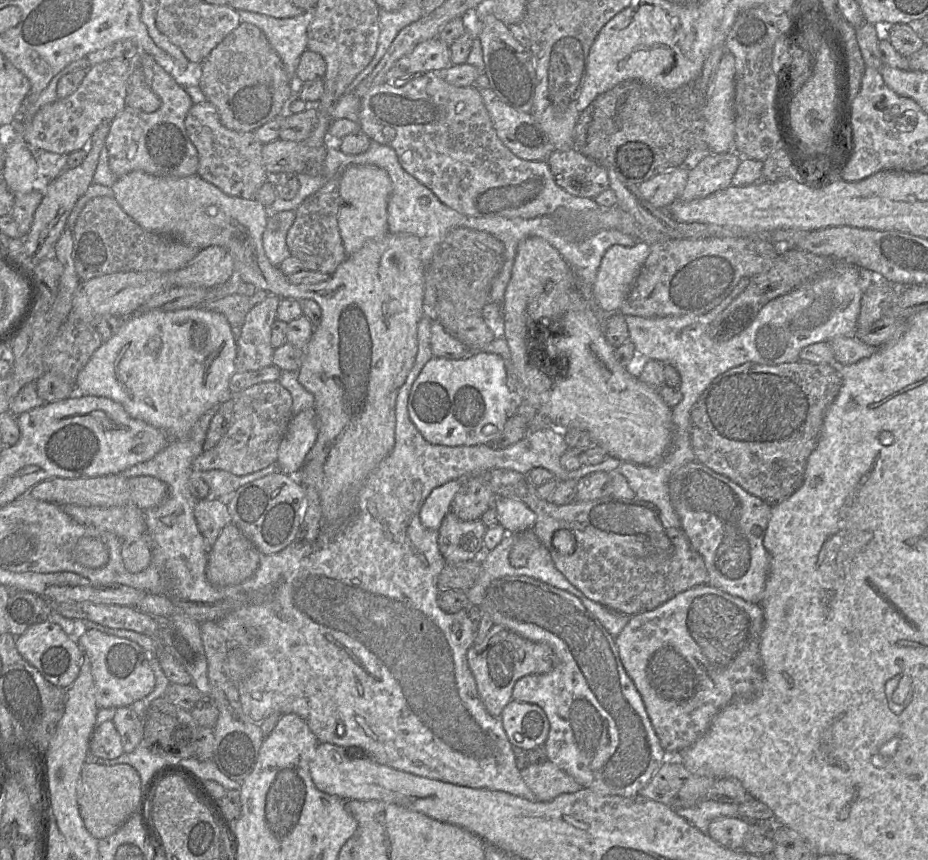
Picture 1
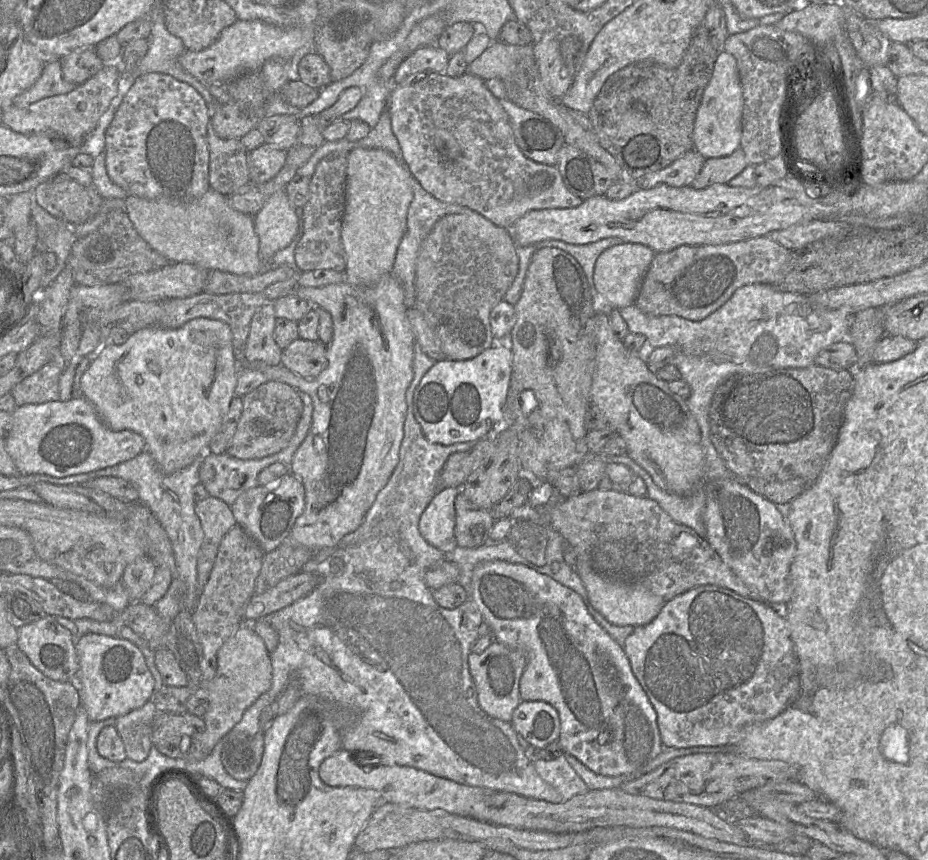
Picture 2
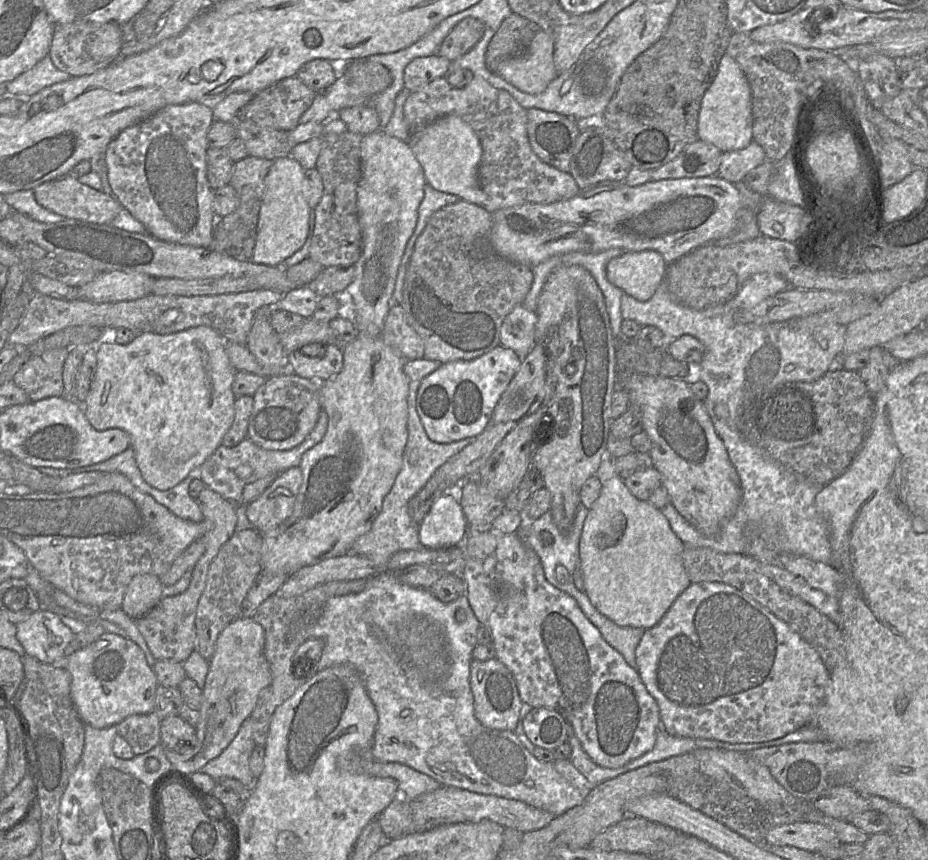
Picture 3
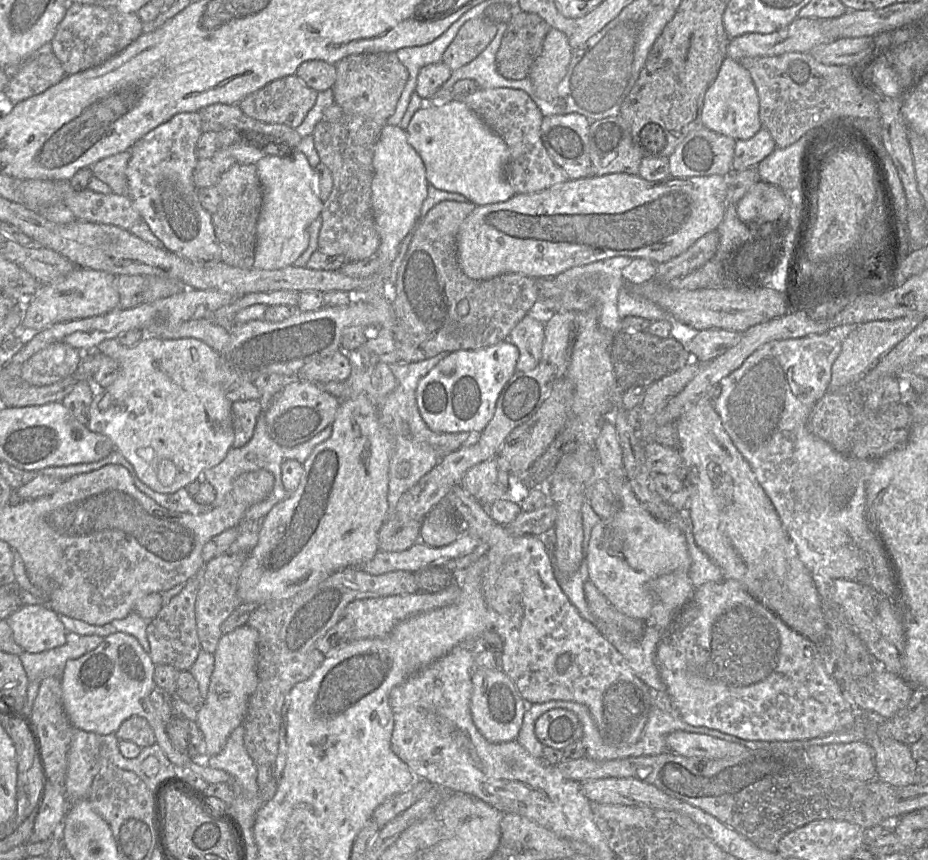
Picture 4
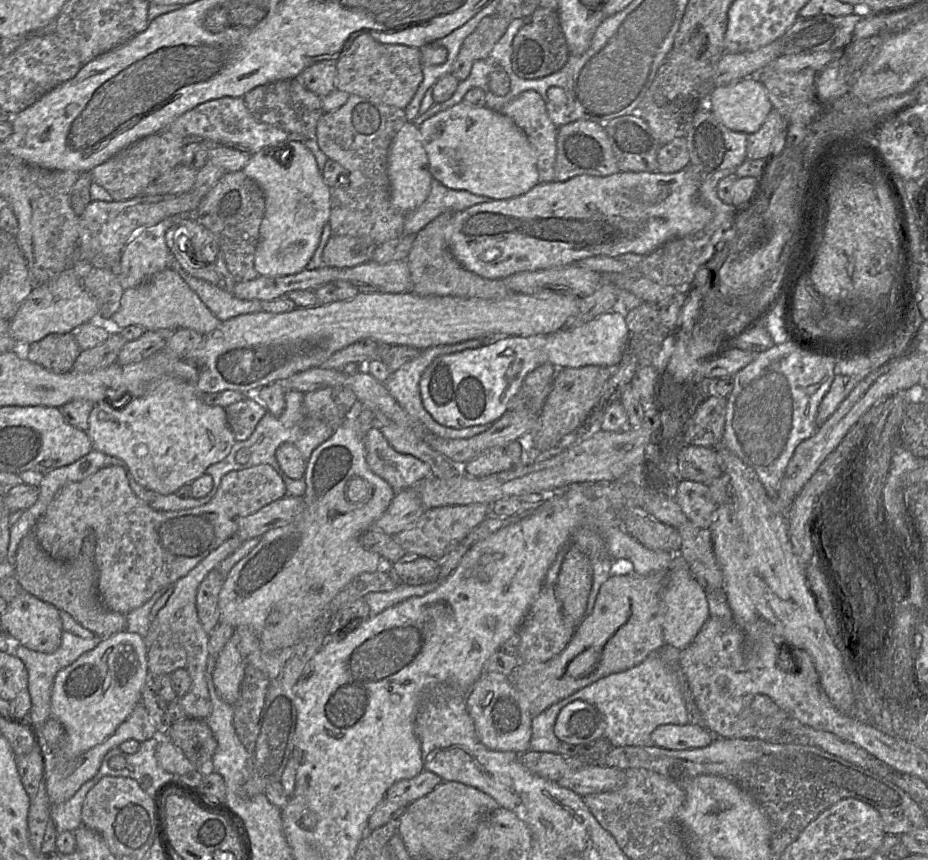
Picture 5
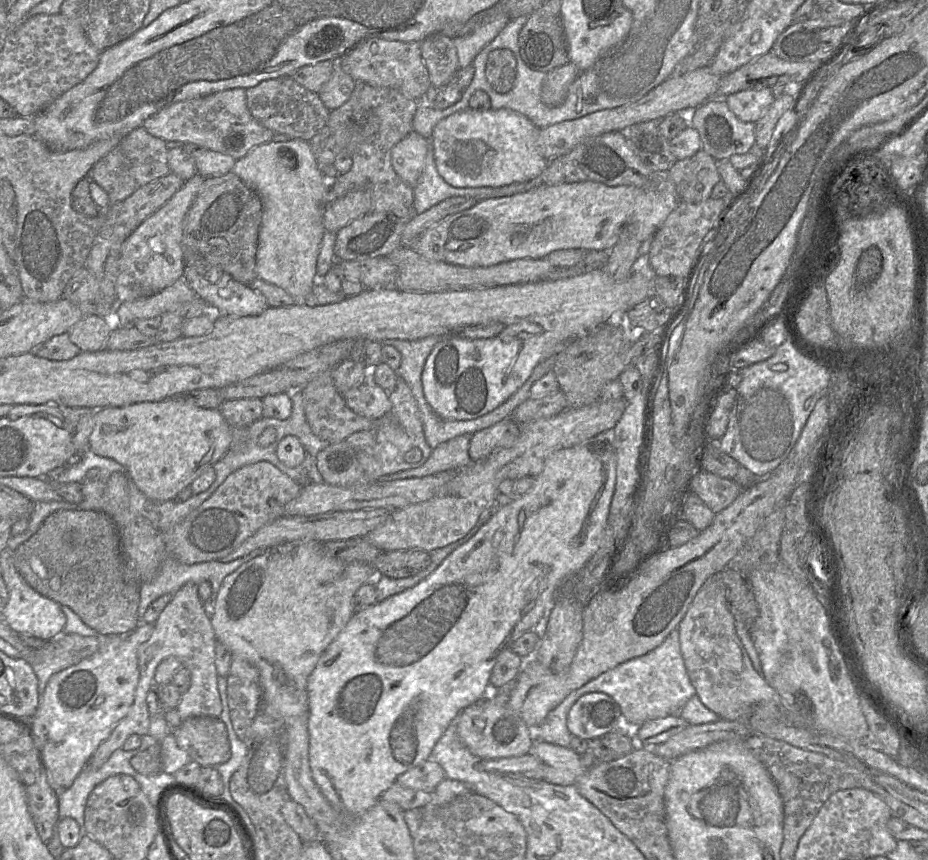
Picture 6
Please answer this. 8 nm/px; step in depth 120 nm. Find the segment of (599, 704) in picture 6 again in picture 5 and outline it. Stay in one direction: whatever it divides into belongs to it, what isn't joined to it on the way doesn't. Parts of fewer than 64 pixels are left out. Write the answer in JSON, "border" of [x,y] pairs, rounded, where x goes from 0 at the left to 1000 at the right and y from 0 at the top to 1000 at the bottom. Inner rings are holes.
{"border":[[[622,813],[603,826],[597,852],[605,863],[626,866],[650,857],[652,847],[651,835],[643,822]]]}

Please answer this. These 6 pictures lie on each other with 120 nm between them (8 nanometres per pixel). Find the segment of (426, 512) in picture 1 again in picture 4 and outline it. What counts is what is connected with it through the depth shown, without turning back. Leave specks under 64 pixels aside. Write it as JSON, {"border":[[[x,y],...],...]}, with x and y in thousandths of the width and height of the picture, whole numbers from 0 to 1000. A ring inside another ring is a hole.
{"border":[[[482,580],[473,584],[456,603],[452,630],[476,636],[489,630],[498,620],[496,603]]]}

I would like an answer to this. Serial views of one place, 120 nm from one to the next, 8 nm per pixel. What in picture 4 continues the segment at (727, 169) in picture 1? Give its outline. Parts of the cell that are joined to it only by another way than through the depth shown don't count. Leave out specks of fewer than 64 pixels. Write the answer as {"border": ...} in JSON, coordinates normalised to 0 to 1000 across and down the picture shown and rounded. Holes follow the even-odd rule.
{"border":[[[820,149],[805,163],[793,163],[789,190],[790,199],[801,199],[815,194],[837,172],[831,156]]]}

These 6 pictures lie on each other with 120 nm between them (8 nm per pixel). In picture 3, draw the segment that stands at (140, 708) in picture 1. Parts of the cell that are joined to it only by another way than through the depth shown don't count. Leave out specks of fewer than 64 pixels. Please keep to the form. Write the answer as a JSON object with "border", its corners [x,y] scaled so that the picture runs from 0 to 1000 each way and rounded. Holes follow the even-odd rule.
{"border":[[[168,827],[140,831],[125,843],[126,852],[137,862],[144,878],[151,878],[172,865],[172,837]]]}

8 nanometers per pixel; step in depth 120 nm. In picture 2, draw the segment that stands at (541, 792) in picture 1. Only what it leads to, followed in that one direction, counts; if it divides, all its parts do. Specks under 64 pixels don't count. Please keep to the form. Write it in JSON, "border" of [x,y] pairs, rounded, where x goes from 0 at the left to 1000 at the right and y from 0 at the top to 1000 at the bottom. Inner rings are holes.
{"border":[[[608,878],[597,884],[579,884],[574,887],[581,902],[597,915],[609,931],[634,919]]]}

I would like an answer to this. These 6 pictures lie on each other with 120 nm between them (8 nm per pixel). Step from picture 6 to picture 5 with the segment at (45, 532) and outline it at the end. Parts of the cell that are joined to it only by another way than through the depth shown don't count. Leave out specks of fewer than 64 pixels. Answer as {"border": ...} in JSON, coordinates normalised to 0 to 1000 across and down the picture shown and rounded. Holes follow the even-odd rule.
{"border":[[[33,616],[22,630],[16,652],[16,670],[24,686],[40,694],[46,700],[59,705],[75,714],[89,729],[97,733],[108,743],[136,733],[136,714],[117,709],[106,688],[106,664],[102,656],[101,622],[89,628],[87,641],[82,650],[68,653],[56,649],[42,634]]]}

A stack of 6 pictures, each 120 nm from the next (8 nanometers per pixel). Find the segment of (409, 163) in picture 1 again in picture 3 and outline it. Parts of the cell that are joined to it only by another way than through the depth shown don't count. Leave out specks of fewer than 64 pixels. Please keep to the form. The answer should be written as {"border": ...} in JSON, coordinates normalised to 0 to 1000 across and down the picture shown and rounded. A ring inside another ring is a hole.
{"border":[[[511,87],[509,94],[499,102],[490,102],[481,90],[475,90],[467,93],[456,103],[444,107],[435,121],[435,140],[442,150],[442,157],[482,134],[495,135],[509,148],[517,163],[519,183],[516,191],[516,212],[525,227],[524,241],[520,242],[527,248],[566,236],[592,237],[616,230],[624,224],[625,220],[613,201],[585,188],[574,177],[568,156],[568,127],[546,106],[531,101],[515,87]]]}

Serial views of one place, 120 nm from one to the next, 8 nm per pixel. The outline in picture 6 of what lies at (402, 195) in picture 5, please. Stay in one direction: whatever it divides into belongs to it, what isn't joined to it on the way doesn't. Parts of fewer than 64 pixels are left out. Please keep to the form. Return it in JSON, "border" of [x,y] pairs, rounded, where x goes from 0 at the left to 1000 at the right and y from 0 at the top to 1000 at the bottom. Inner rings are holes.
{"border":[[[446,151],[422,173],[422,194],[432,210],[443,219],[454,206],[461,174],[462,162]]]}

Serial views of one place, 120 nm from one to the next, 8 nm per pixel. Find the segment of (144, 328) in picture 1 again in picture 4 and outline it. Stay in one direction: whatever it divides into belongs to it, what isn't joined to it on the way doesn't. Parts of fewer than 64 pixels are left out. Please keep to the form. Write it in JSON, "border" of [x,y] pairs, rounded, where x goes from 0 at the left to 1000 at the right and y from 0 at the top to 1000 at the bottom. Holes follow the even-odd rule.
{"border":[[[155,391],[155,393],[144,402],[133,402],[125,393],[115,394],[105,401],[103,408],[125,419],[129,424],[129,431],[120,448],[113,451],[103,451],[96,474],[96,488],[93,495],[97,501],[113,506],[121,513],[124,523],[128,524],[142,541],[152,560],[167,572],[184,574],[200,566],[212,557],[218,558],[217,553],[220,547],[233,542],[244,531],[252,513],[249,477],[251,467],[242,460],[242,450],[236,443],[237,414],[234,408],[211,393],[176,394],[166,391]]]}

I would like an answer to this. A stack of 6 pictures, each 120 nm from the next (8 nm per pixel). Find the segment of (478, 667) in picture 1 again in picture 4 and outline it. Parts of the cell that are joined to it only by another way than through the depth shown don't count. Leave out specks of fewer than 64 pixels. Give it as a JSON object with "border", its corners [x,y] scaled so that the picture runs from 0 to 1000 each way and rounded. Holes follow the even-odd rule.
{"border":[[[511,769],[511,773],[509,776],[509,783],[508,783],[508,792],[509,792],[509,797],[510,797],[510,802],[509,802],[509,808],[508,808],[508,813],[506,813],[506,826],[508,826],[508,833],[509,833],[510,840],[512,842],[512,844],[514,845],[514,848],[516,849],[516,851],[527,863],[530,863],[530,864],[540,864],[540,863],[548,863],[548,862],[556,860],[558,857],[559,850],[561,848],[565,830],[569,823],[569,819],[559,807],[559,805],[558,805],[554,793],[551,791],[551,788],[546,784],[544,784],[541,779],[514,777],[514,773],[512,773],[512,769]]]}

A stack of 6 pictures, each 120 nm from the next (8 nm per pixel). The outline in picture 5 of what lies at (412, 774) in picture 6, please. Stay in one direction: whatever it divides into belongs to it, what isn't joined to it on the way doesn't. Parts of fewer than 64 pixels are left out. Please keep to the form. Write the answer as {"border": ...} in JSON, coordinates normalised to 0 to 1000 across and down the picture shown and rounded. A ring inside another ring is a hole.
{"border":[[[456,894],[443,906],[427,908],[416,921],[415,928],[421,933],[441,936],[463,922],[476,908],[471,900]]]}

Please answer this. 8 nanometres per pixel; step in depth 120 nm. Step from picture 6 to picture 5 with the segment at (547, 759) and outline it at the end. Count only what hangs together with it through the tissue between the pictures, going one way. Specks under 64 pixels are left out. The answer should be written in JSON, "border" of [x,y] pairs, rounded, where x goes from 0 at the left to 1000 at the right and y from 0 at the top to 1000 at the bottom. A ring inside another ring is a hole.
{"border":[[[634,890],[617,898],[611,898],[599,909],[629,927],[635,923],[665,919],[673,910],[673,907],[672,895]]]}

